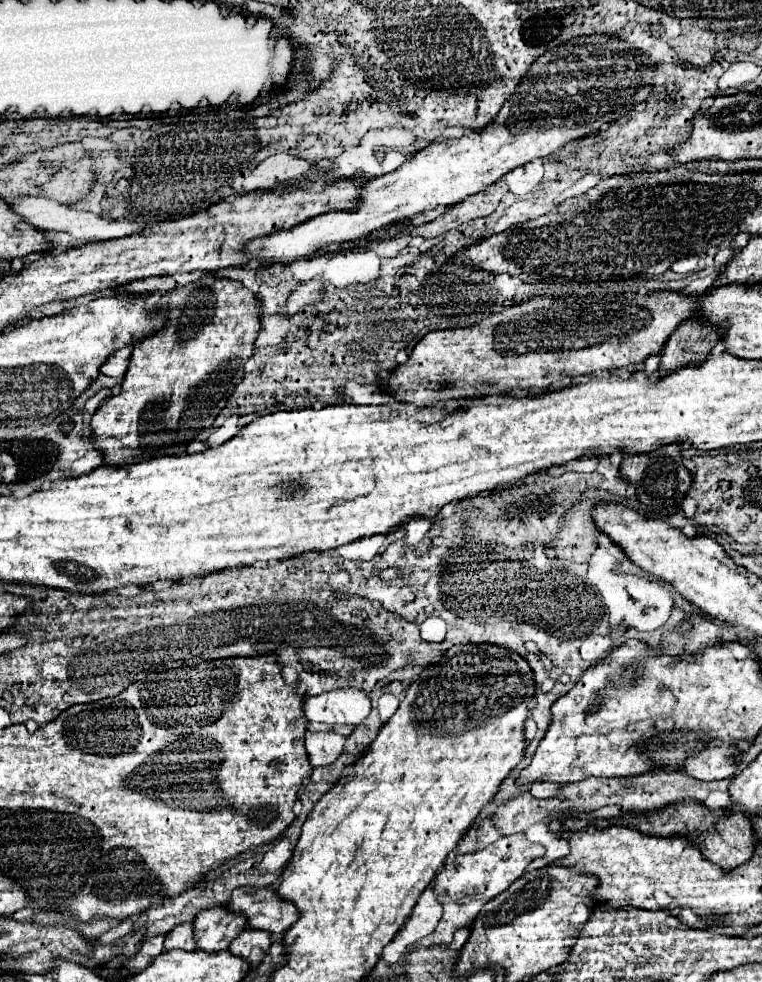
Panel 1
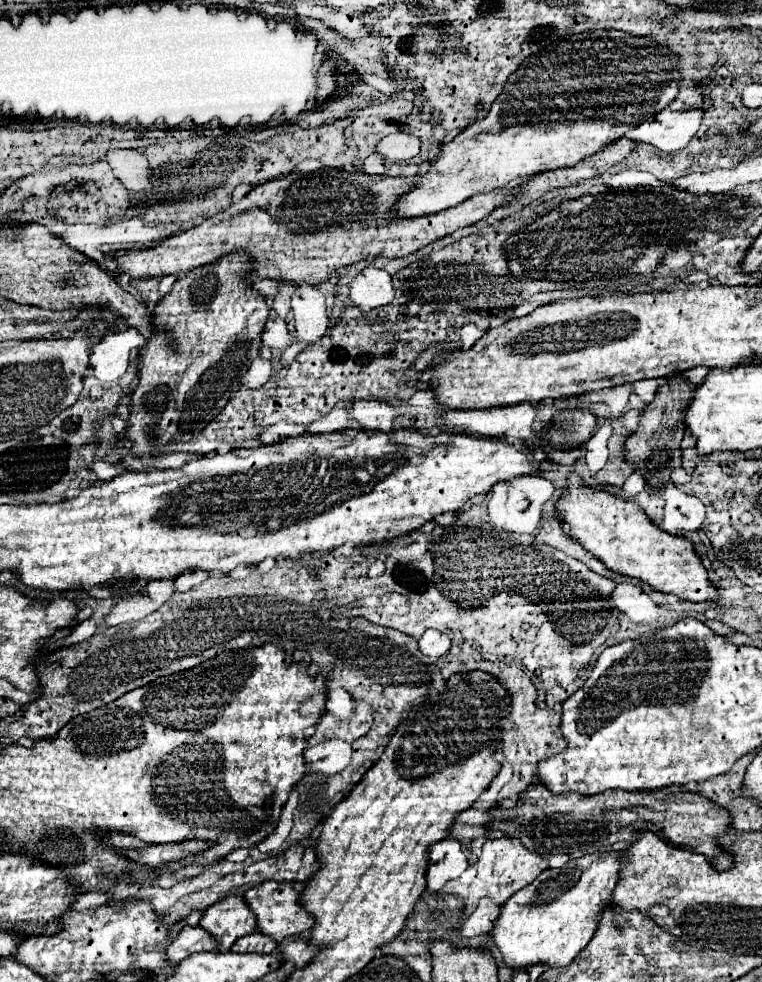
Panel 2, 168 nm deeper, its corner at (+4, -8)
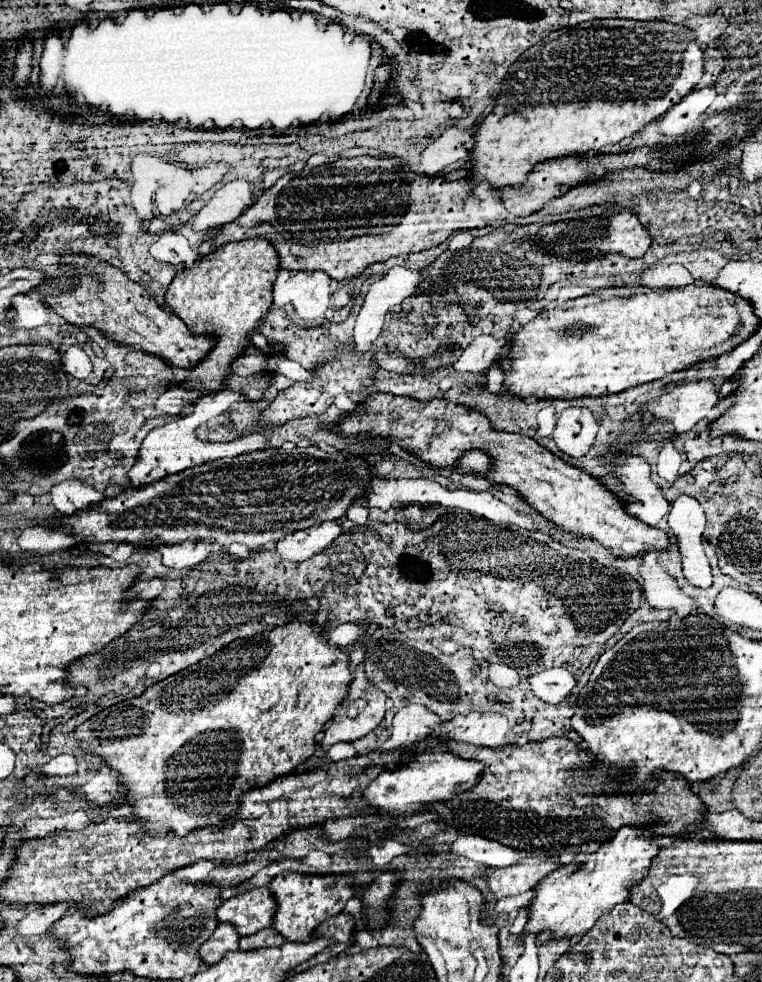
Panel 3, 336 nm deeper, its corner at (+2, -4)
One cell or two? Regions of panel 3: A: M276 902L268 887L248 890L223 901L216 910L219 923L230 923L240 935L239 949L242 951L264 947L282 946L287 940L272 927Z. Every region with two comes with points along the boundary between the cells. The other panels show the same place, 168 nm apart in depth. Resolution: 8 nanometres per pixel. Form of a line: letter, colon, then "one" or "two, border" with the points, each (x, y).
A: two, border (271, 927), (264, 927), (240, 937)

